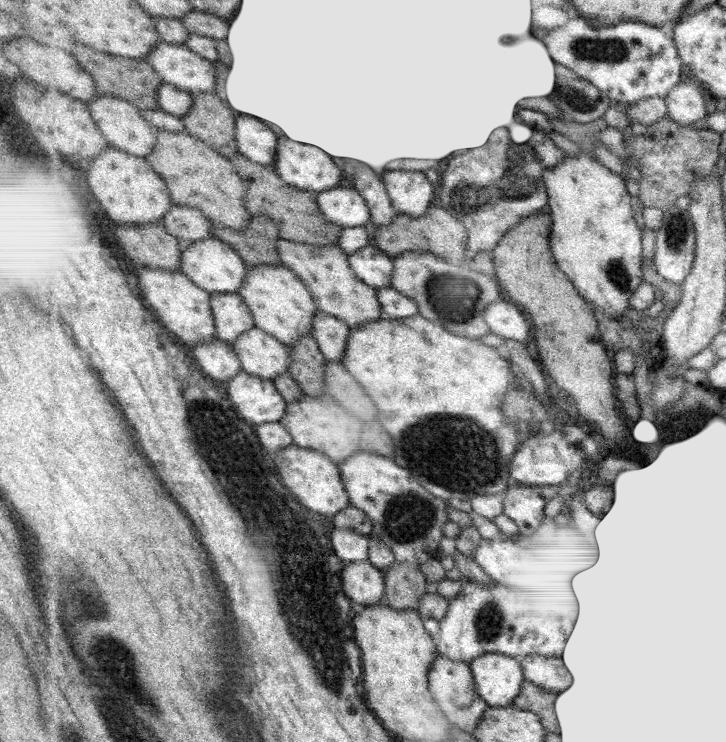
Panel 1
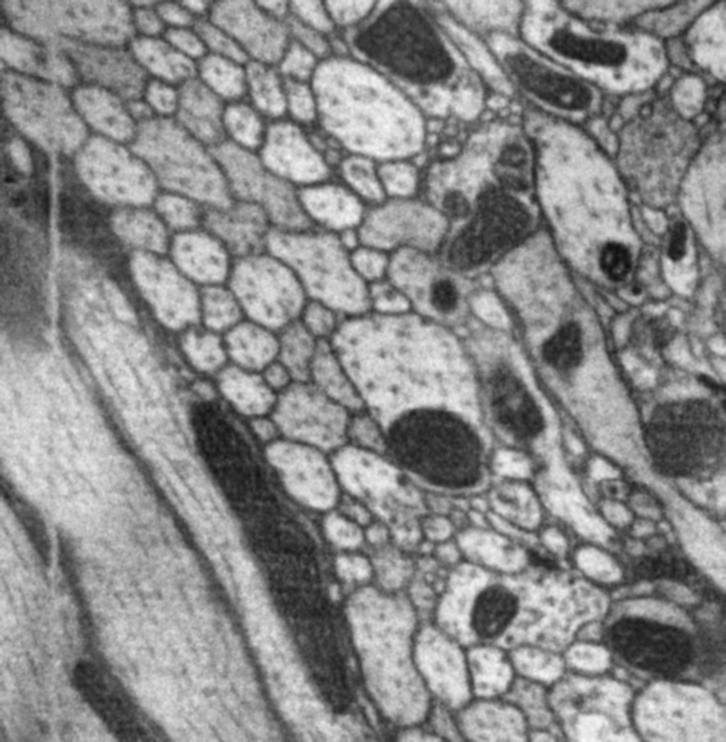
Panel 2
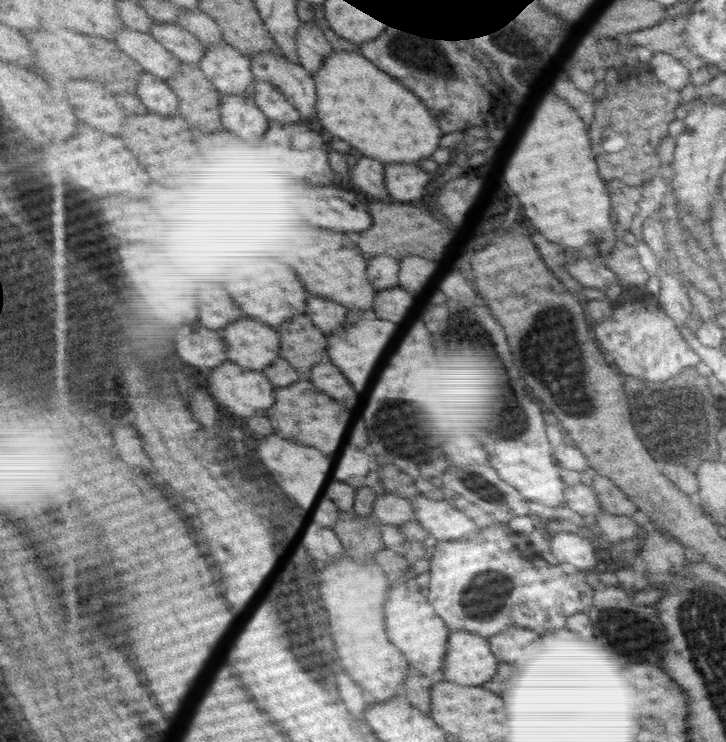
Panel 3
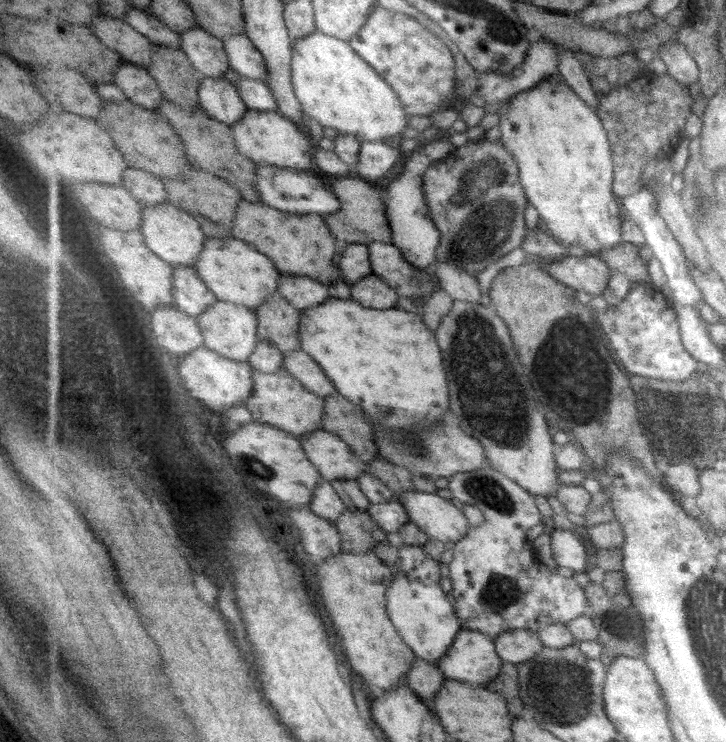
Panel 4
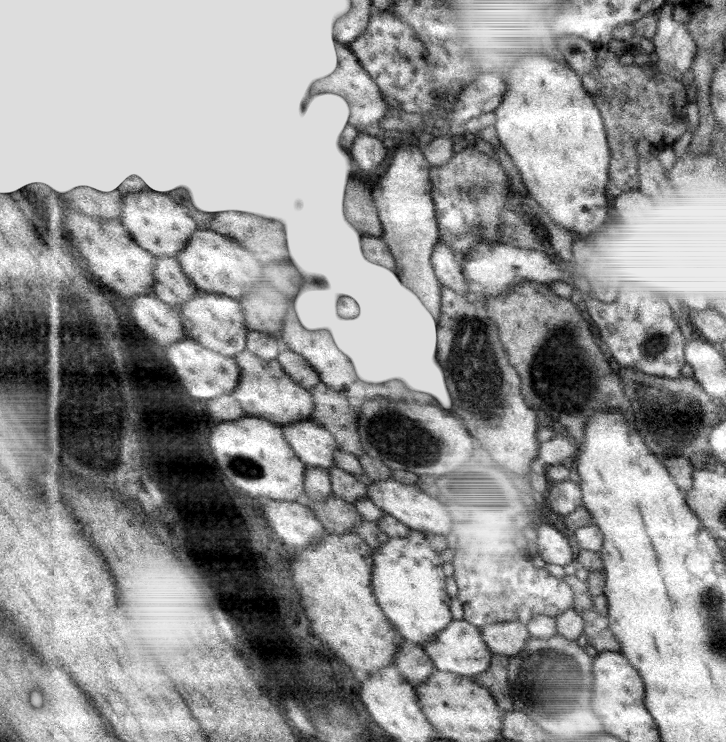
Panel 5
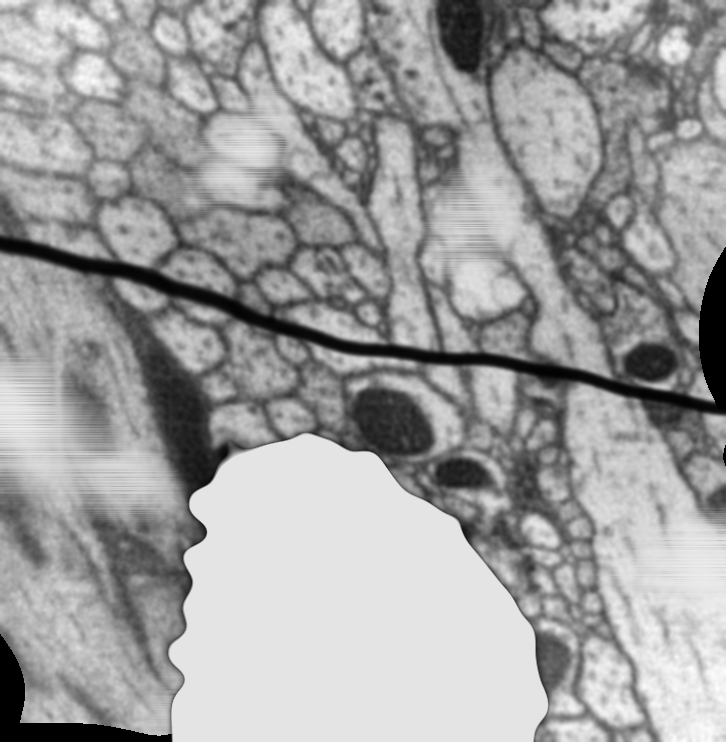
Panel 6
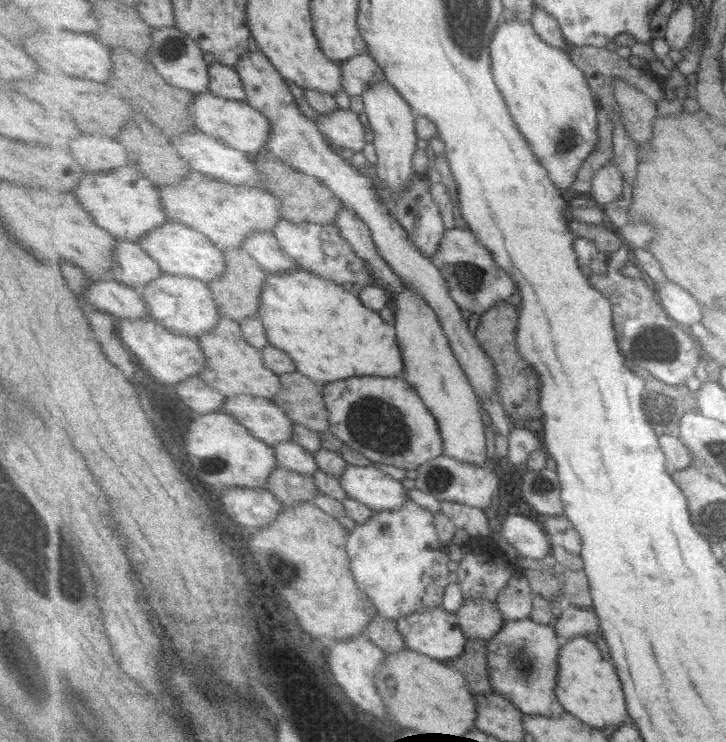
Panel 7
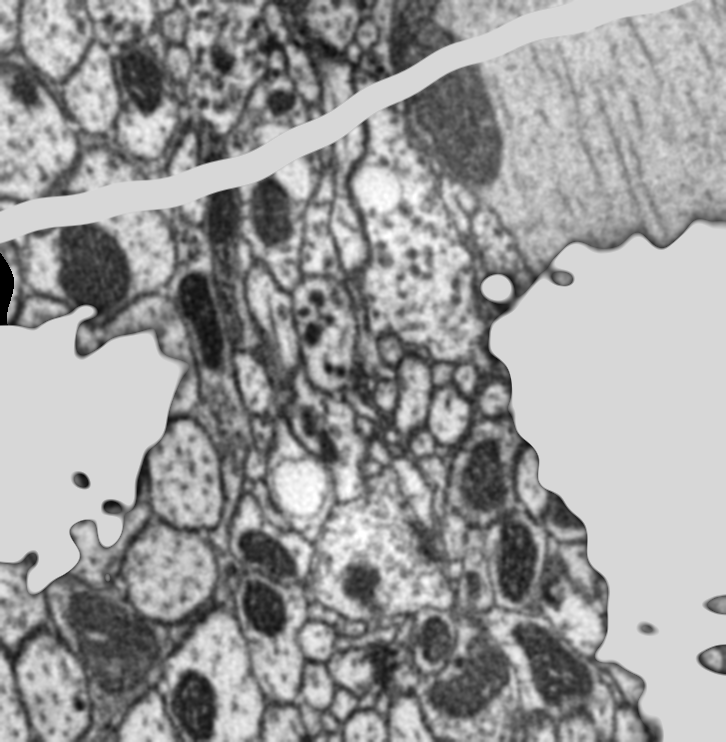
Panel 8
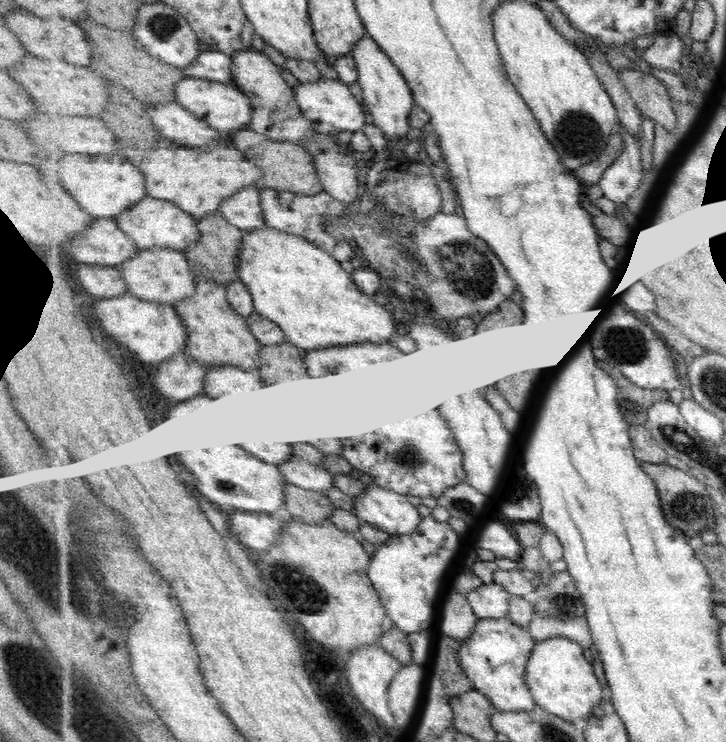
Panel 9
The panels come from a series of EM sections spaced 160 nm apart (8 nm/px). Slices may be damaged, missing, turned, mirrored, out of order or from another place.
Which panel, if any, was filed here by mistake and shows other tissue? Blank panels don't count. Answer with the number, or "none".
8

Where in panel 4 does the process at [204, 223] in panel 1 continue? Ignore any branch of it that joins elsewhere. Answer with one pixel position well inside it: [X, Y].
[149, 189]

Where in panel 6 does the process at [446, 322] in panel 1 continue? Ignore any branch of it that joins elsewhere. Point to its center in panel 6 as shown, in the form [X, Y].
[371, 270]

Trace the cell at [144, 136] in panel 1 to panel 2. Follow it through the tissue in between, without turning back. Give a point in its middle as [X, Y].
[104, 109]

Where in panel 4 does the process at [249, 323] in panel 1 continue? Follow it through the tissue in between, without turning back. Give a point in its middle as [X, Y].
[192, 296]

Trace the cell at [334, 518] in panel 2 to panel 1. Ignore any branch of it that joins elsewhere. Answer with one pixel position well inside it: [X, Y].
[352, 547]

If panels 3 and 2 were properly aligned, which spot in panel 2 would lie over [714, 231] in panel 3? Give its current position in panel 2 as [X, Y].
[725, 238]

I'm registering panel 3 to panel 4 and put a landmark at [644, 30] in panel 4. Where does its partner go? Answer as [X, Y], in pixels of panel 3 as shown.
[622, 17]

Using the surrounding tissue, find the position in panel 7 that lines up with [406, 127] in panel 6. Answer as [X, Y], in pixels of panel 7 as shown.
[409, 115]

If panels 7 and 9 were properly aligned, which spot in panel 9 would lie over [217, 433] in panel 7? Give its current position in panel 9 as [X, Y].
[239, 458]

